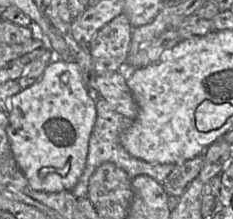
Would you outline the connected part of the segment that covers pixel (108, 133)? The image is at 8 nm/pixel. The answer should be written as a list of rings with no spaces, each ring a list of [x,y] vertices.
[[[98,97],[96,100],[94,100],[94,102],[96,108],[96,121],[89,138],[86,165],[78,183],[71,191],[72,194],[76,198],[87,198],[89,179],[96,170],[96,168],[104,162],[114,163],[116,166],[123,169],[128,174],[130,179],[133,179],[138,175],[144,174],[148,175],[157,183],[162,185],[169,173],[174,169],[175,165],[171,163],[148,163],[146,161],[131,156],[122,146],[121,136],[132,125],[133,120],[130,120],[122,114],[117,113],[102,97]]]

